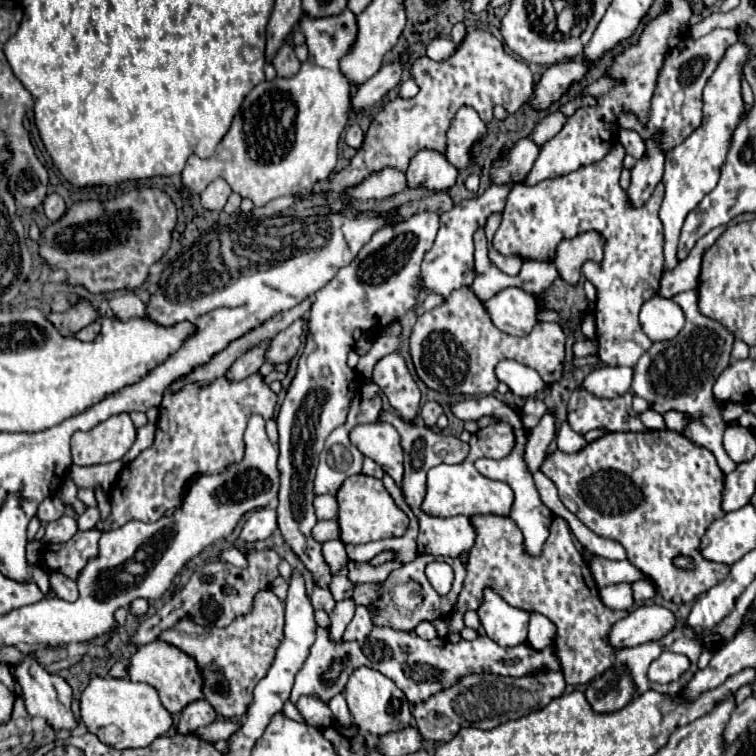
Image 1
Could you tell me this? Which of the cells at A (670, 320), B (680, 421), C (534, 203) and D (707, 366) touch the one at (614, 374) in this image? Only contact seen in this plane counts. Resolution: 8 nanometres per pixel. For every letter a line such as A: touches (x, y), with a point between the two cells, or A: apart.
A: apart
B: apart
C: touches (619, 365)
D: touches (631, 379)

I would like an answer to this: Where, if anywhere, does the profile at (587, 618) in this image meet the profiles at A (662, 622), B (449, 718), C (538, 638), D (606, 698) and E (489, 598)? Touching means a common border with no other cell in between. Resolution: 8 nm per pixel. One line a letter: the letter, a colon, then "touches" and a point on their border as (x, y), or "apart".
A: touches (609, 631)
B: touches (563, 678)
C: touches (550, 621)
D: touches (602, 672)
E: touches (501, 598)

